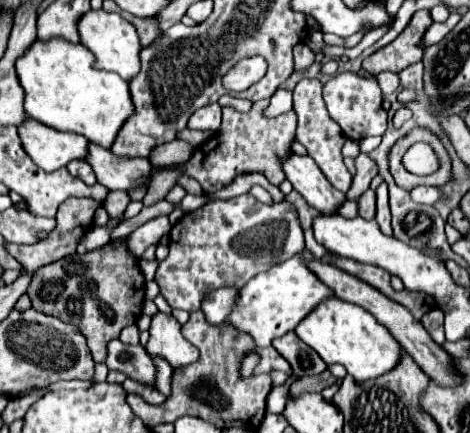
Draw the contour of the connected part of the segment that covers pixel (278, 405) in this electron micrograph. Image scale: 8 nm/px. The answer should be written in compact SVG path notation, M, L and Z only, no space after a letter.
M293 374L289 377L286 383L278 387L273 387L270 391L266 401L266 411L271 413L280 414L285 409L287 401L287 393L289 392L290 385L297 379Z

